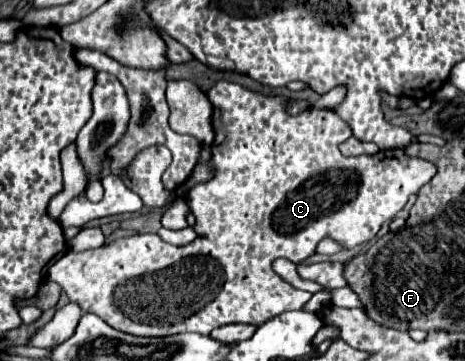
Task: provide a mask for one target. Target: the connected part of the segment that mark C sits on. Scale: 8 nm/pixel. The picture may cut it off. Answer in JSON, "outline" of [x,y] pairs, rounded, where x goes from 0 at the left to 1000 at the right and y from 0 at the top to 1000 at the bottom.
{"outline":[[[467,224],[454,235],[454,247],[445,252],[445,269],[458,291],[458,357],[462,357],[462,391],[458,391],[458,424],[454,424],[454,463],[458,463],[458,496],[441,501],[441,507],[424,507],[419,518],[406,524],[406,540],[398,540],[398,557],[406,568],[406,579],[419,596],[419,623],[424,629],[424,662],[398,684],[376,684],[355,673],[342,651],[331,645],[290,645],[277,657],[260,657],[247,662],[234,679],[222,679],[213,690],[191,690],[178,701],[161,701],[148,695],[140,701],[118,734],[105,740],[101,773],[127,784],[135,795],[135,806],[144,812],[148,834],[166,839],[183,867],[204,867],[213,873],[226,895],[234,895],[243,911],[256,911],[265,922],[282,922],[282,928],[308,928],[308,934],[359,934],[359,928],[381,928],[381,922],[432,922],[432,928],[449,928],[462,906],[475,900],[492,900],[492,895],[540,895],[540,900],[561,900],[578,884],[587,884],[600,867],[613,861],[630,861],[630,856],[652,856],[652,845],[669,828],[669,812],[660,806],[643,806],[630,789],[622,789],[617,778],[609,778],[587,745],[583,729],[596,712],[613,712],[626,717],[630,729],[647,729],[652,717],[660,717],[665,706],[677,701],[677,684],[690,662],[712,657],[720,668],[729,668],[738,679],[738,690],[759,690],[776,673],[798,668],[824,618],[841,612],[875,562],[875,551],[884,540],[892,540],[914,507],[923,507],[935,479],[940,463],[905,435],[880,435],[867,413],[845,413],[845,418],[815,418],[802,435],[798,429],[768,429],[768,435],[742,435],[729,424],[725,402],[742,385],[751,385],[759,368],[746,352],[746,341],[716,319],[720,307],[712,302],[682,302],[673,291],[656,296],[643,319],[624,321],[613,302],[622,296],[622,280],[630,280],[626,269],[613,263],[566,263],[553,252],[540,252],[514,230],[492,230],[492,224]]]}

